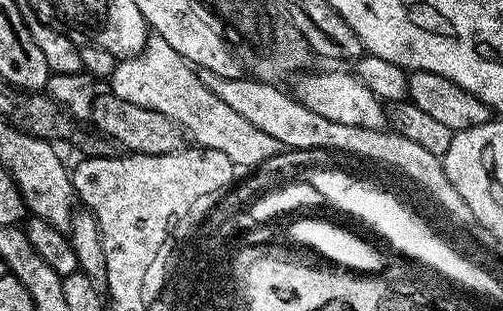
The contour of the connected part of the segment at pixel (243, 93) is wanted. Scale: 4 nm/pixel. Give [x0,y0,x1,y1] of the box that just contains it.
[200,72,470,217]

